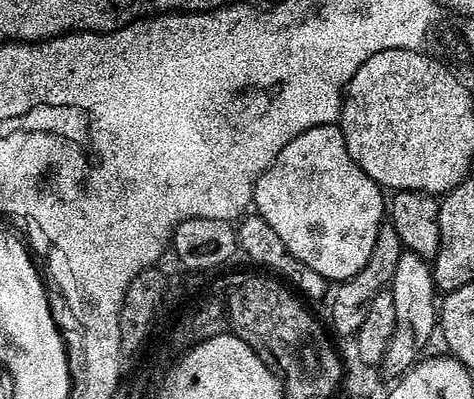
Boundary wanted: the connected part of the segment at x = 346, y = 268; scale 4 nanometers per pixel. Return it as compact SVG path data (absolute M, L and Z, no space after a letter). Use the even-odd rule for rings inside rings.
M321 124L304 130L278 151L278 157L256 182L253 207L257 215L262 216L276 234L280 234L280 242L284 242L300 262L312 266L312 270L327 282L341 282L350 280L362 269L364 262L368 262L368 254L372 254L372 246L376 246L378 228L388 212L387 201L382 201L382 196L383 189L375 180L368 178L368 174L364 174L348 154L341 127L338 124Z

